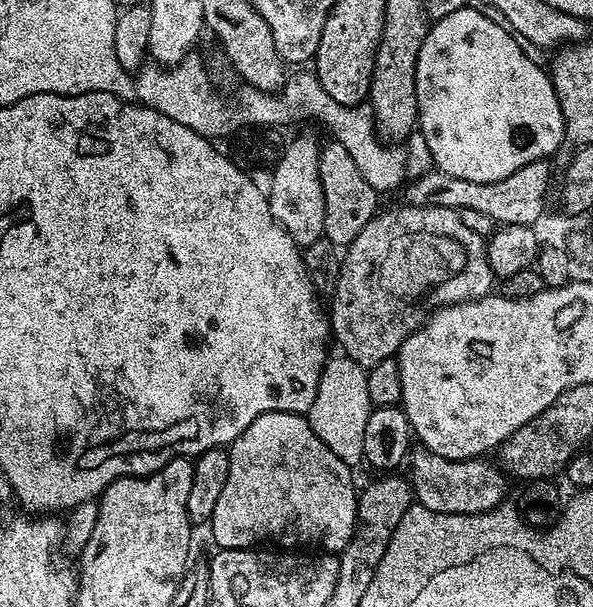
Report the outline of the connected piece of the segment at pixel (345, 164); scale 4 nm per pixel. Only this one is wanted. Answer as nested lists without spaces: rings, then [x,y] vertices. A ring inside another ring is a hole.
[[[335,140],[328,142],[321,147],[319,155],[320,184],[323,185],[324,194],[323,235],[337,248],[345,248],[352,240],[356,240],[356,236],[360,236],[360,232],[364,232],[364,224],[368,224],[379,213],[380,194],[361,176],[351,153],[343,144]]]

